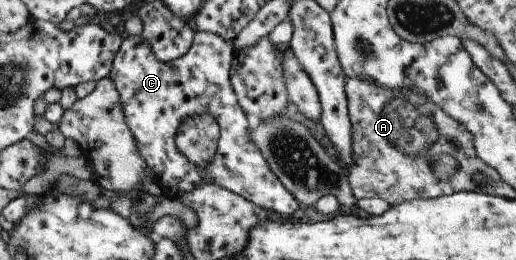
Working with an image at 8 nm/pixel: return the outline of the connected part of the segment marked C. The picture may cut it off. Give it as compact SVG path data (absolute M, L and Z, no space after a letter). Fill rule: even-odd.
M195 31L186 54L164 62L153 55L140 35L123 35L107 77L119 94L126 126L134 137L137 153L149 168L151 178L161 187L162 195L179 199L199 185L214 183L244 197L273 217L285 219L300 205L280 184L249 138L246 114L230 86L232 53L230 41L215 34ZM192 109L198 113L210 113L219 126L215 153L205 167L189 163L174 142L176 131Z

